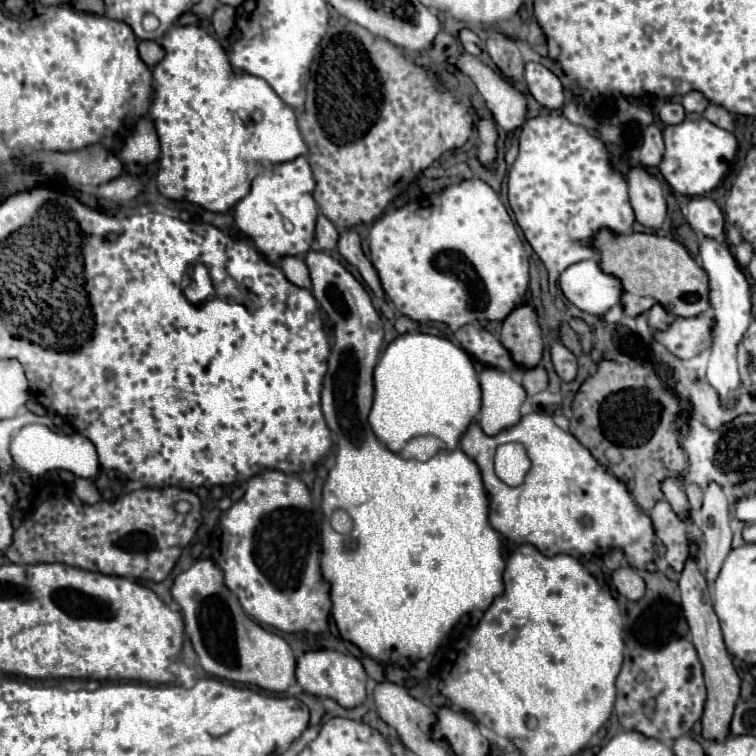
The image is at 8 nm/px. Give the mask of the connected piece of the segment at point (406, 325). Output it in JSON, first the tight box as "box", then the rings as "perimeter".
{"box":[395,316,417,334],"perimeter":[[[401,316],[401,318],[397,318],[395,320],[395,330],[399,332],[399,334],[405,334],[405,332],[413,332],[413,330],[417,330],[417,322],[413,322],[409,316]]]}

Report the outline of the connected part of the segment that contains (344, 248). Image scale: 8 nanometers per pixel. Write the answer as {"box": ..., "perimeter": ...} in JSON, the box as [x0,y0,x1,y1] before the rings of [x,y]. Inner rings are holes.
{"box":[339,230,385,298],"perimeter":[[[345,230],[341,232],[341,238],[339,238],[339,254],[359,270],[359,274],[363,276],[365,284],[373,290],[373,294],[377,298],[385,298],[385,290],[381,286],[381,280],[377,276],[377,270],[373,268],[371,260],[363,254],[361,250],[361,240],[359,236],[353,232],[353,230]]]}

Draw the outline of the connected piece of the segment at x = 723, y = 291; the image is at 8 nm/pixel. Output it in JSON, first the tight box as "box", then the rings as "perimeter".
{"box":[699,240,753,404],"perimeter":[[[701,240],[699,256],[701,256],[701,268],[709,276],[709,314],[713,318],[707,380],[717,388],[717,392],[725,404],[733,404],[735,402],[733,394],[737,392],[737,388],[741,388],[741,376],[739,376],[739,364],[737,364],[739,344],[753,320],[751,318],[749,284],[725,242]]]}

